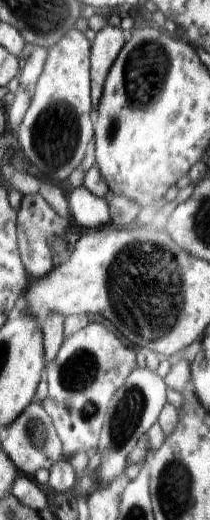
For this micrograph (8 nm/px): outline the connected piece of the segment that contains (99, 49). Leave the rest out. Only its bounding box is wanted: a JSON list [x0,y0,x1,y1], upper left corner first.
[93,20,125,107]

